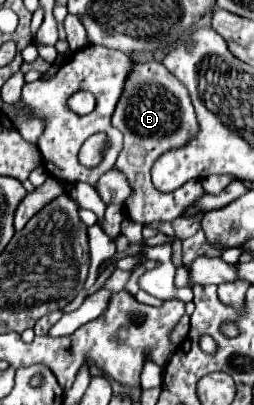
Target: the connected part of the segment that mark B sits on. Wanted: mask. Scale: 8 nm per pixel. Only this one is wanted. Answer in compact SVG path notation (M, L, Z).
M134 60L134 68L130 70L132 72L130 76L126 76L122 100L118 100L118 108L112 116L112 126L124 134L124 148L114 168L126 176L132 188L132 194L124 204L128 218L146 226L152 222L178 218L198 196L202 196L204 190L199 179L192 179L168 194L158 192L150 182L150 168L156 158L172 146L182 146L184 142L194 138L198 132L198 122L186 88L160 62Z

